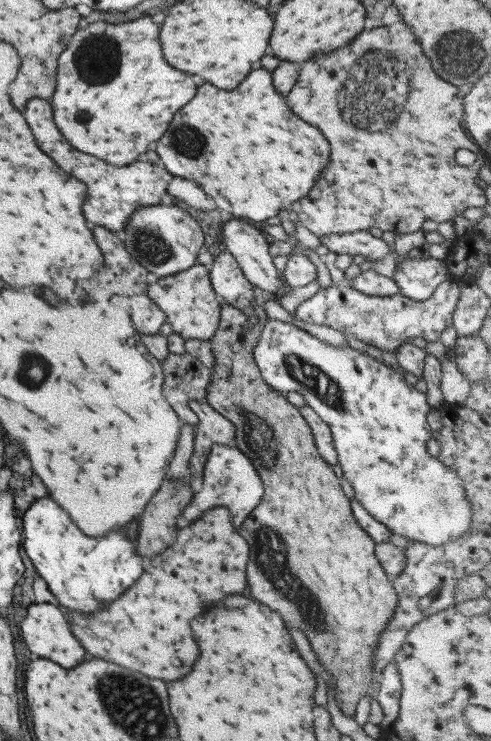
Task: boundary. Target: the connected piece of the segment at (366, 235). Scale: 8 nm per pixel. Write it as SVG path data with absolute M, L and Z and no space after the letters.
M370 231L332 233L319 239L321 244L336 254L365 256L369 261L384 258L390 252L396 251L393 245L388 245L383 239L373 236Z

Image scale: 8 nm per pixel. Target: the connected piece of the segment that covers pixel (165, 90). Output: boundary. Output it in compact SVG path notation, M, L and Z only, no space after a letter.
M146 16L122 26L94 22L84 30L78 29L69 38L68 48L58 59L56 90L50 104L54 108L56 126L76 150L96 156L114 166L132 164L150 148L152 142L164 136L174 114L192 100L192 96L196 94L192 76L168 66L162 56L158 34L160 26Z

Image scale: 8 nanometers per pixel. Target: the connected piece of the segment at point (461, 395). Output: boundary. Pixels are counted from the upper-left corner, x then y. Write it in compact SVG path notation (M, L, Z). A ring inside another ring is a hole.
M451 325L442 331L439 339L446 348L444 357L440 360L441 371L443 372L440 381L440 391L442 391L443 398L448 405L462 404L467 400L468 394L471 393L472 382L456 366L455 348L457 338L456 330Z

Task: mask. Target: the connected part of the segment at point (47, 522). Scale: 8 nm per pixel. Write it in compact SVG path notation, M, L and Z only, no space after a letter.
M48 496L36 500L24 513L23 519L24 552L32 560L39 576L47 582L48 588L57 596L56 600L63 609L84 614L96 612L104 602L116 600L142 574L142 558L134 548L134 541L126 536L124 530L114 530L102 538L90 538L80 532L76 524L68 518L68 514Z

